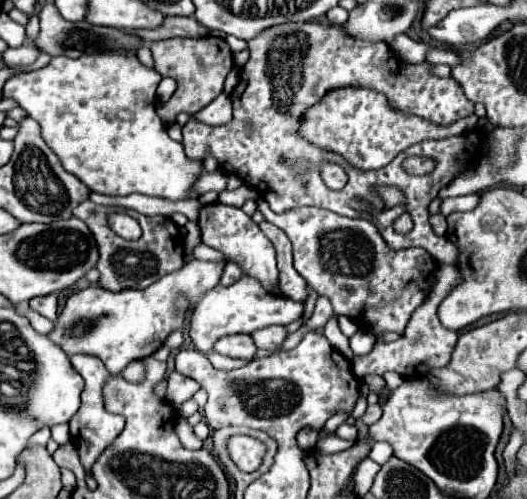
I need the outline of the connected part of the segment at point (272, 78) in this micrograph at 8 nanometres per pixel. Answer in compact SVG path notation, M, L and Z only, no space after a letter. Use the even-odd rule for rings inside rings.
M308 21L268 27L260 35L256 35L256 39L248 41L248 51L250 59L240 69L240 81L230 95L234 119L226 125L206 125L196 119L190 119L182 127L182 145L186 157L202 163L206 155L212 155L218 161L220 169L224 169L228 175L234 173L248 185L262 189L262 197L270 203L270 209L276 213L284 213L296 207L322 207L344 217L366 219L380 231L382 239L390 249L396 251L402 247L421 247L431 255L437 255L441 263L456 264L456 249L452 247L450 240L446 237L436 237L432 231L432 225L428 221L428 205L438 195L442 185L446 187L456 177L454 157L466 153L472 155L474 145L468 141L466 135L448 137L444 141L416 143L408 147L408 151L402 151L384 169L368 173L356 171L340 155L316 149L308 145L308 141L296 137L300 117L308 109L308 105L320 101L328 89L342 85L364 85L382 91L388 97L388 101L396 105L396 109L410 111L436 125L448 125L460 117L468 117L474 113L474 105L468 99L464 99L464 93L460 91L460 87L456 87L456 81L452 77L438 79L430 75L428 63L400 63L388 51L388 45L384 41L366 41L352 37L344 31L342 25L334 27ZM248 121L252 123L250 129L246 127ZM296 157L306 157L312 163L312 169L306 177L296 179L294 175L290 175L290 161L294 161ZM408 157L430 157L436 161L436 167L428 175L410 175L402 167L404 159ZM322 163L336 163L344 167L348 183L342 191L332 191L324 185L320 177ZM382 185L398 187L404 193L406 201L402 205L386 207L384 199L374 191ZM358 197L376 205L380 213L362 207L356 201ZM406 211L412 215L412 221L414 217L420 219L420 225L414 225L414 229L408 235L398 235L392 231L392 221Z

